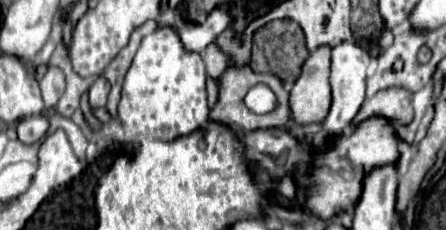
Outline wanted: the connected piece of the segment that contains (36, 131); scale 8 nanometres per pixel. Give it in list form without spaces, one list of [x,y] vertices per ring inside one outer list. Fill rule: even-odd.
[[[36,115],[36,117],[28,117],[28,119],[22,119],[18,123],[18,139],[22,143],[36,143],[40,141],[46,131],[48,131],[48,119],[44,115]]]

